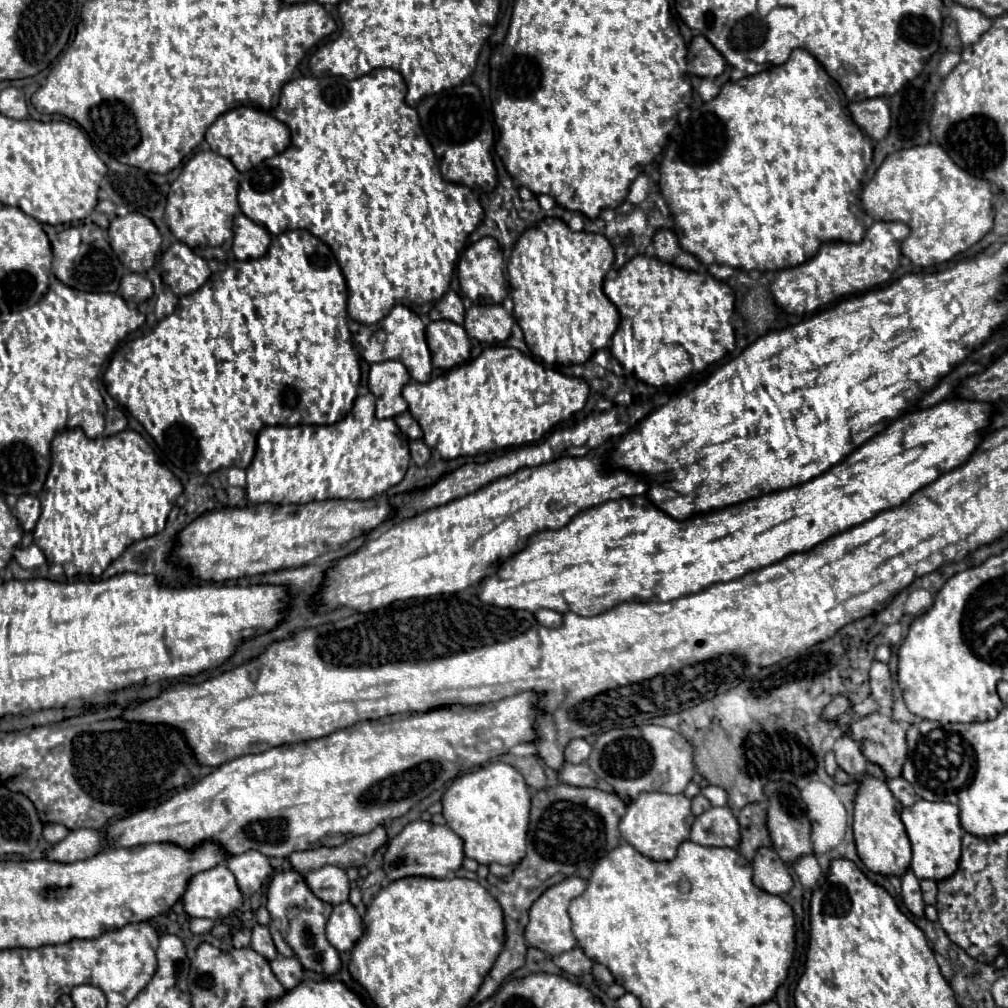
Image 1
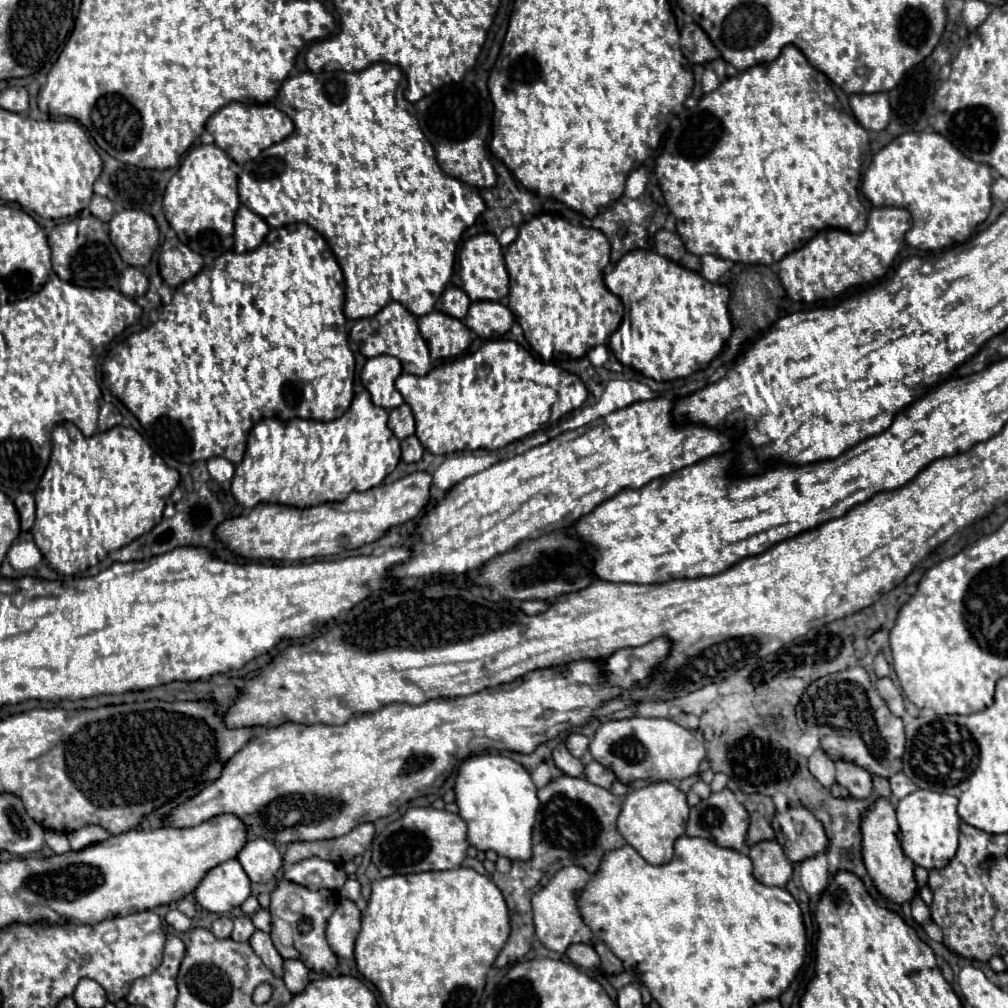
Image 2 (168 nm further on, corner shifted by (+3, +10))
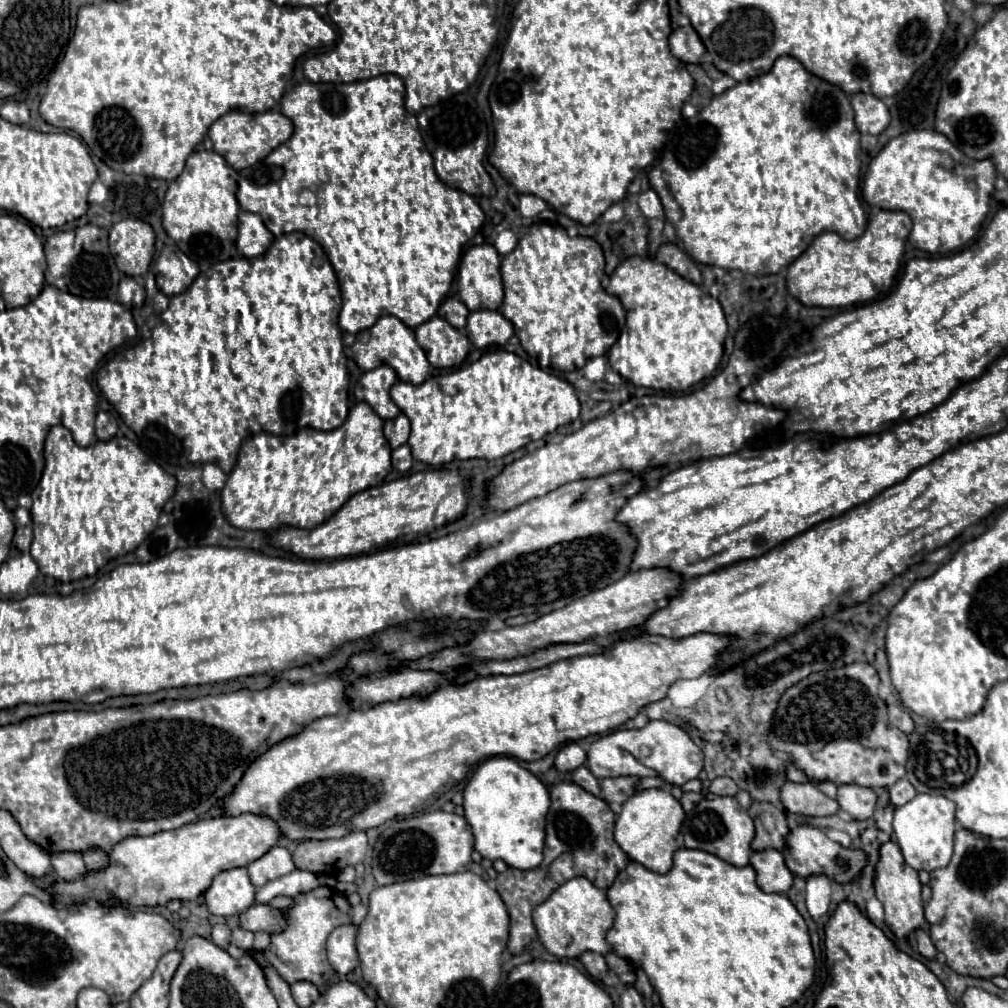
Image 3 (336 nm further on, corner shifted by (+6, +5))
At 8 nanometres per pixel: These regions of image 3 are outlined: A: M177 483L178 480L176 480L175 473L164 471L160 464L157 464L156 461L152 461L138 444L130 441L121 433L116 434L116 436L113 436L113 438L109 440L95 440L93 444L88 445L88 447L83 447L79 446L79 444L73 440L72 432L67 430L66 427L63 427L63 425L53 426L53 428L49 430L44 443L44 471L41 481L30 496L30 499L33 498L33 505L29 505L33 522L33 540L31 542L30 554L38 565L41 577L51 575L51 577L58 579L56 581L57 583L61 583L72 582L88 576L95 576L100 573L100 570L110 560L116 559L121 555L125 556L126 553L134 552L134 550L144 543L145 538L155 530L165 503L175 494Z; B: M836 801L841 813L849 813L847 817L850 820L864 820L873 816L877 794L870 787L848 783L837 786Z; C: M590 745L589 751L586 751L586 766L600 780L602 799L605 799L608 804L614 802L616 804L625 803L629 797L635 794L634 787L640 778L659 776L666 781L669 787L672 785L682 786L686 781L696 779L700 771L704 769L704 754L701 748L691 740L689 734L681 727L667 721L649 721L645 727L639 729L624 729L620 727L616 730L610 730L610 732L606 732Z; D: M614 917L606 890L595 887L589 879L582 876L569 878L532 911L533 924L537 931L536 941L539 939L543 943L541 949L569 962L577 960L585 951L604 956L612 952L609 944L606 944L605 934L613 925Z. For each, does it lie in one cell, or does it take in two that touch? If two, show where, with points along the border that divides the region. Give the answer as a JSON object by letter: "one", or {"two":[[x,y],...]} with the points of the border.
{"A":"one","B":"one","C":{"two":[[639,778],[636,776],[606,776],[600,780]]},"D":"one"}

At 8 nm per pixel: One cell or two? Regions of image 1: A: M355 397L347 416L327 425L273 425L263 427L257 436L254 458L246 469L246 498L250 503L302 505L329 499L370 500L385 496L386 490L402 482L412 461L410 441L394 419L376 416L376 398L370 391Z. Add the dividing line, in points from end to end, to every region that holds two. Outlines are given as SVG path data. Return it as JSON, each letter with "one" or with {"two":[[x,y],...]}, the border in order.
{"A":"one"}

